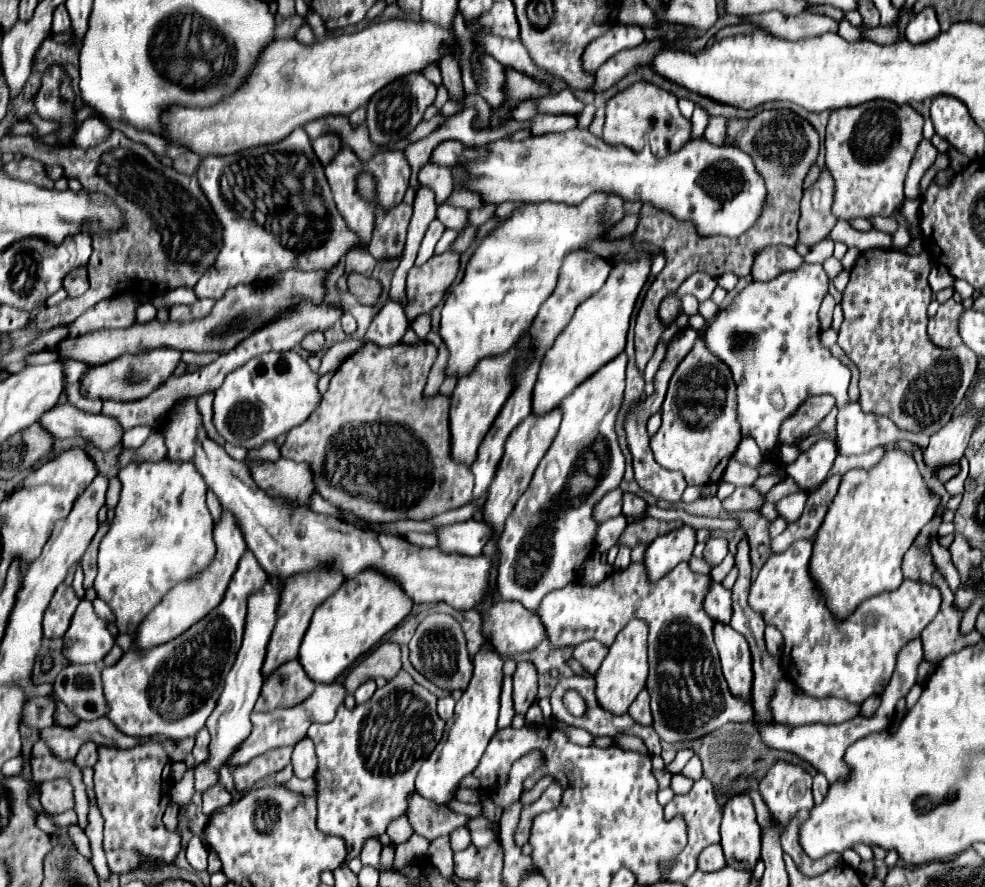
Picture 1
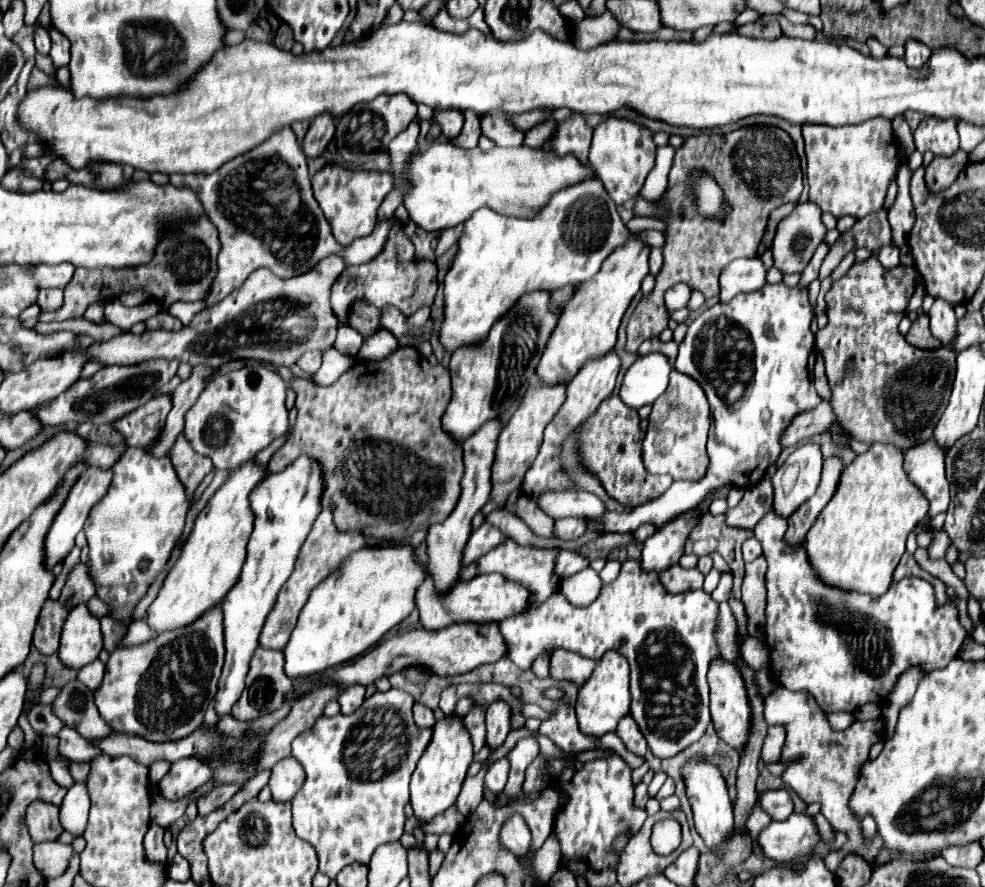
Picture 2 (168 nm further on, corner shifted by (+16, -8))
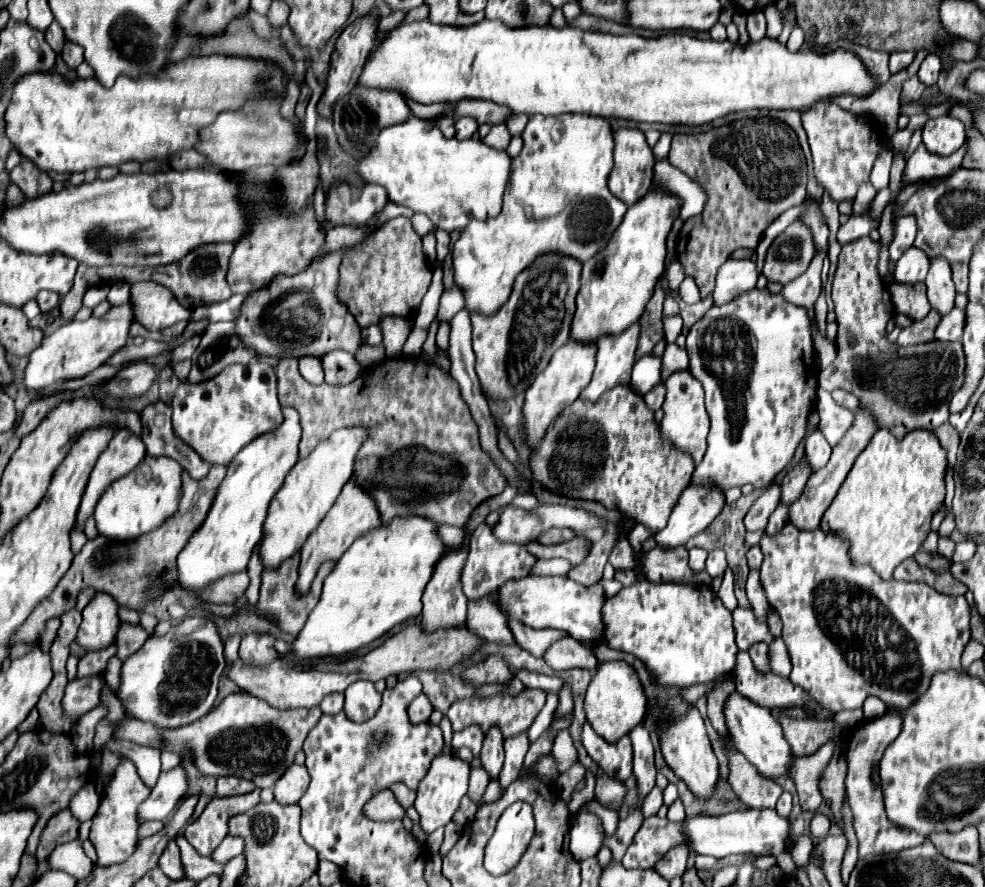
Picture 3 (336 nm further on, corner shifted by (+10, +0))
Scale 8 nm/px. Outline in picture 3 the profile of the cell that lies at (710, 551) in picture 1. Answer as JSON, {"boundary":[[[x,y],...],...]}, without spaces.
{"boundary":[[[712,550],[712,552],[708,554],[708,560],[706,560],[706,572],[710,574],[710,578],[722,576],[722,574],[726,572],[726,566],[728,566],[728,562],[726,562],[724,552]]]}

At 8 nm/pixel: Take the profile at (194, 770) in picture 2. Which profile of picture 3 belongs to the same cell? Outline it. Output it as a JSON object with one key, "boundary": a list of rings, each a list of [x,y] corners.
{"boundary":[[[182,766],[170,772],[162,772],[158,784],[152,788],[152,794],[148,796],[148,800],[144,800],[142,808],[138,808],[138,816],[142,816],[142,824],[150,820],[166,820],[184,798],[186,788],[188,782]]]}

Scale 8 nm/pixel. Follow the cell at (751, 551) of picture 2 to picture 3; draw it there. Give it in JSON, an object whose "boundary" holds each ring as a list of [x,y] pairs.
{"boundary":[[[752,546],[752,548],[748,550],[746,558],[748,558],[750,570],[758,570],[758,568],[762,566],[762,552],[760,552],[760,546]]]}

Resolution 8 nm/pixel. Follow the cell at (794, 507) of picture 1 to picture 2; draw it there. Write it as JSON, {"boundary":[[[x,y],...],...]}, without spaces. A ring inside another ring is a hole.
{"boundary":[[[774,508],[768,512],[768,516],[764,516],[764,520],[760,520],[760,524],[756,524],[754,530],[758,530],[758,540],[764,548],[764,556],[768,560],[768,572],[766,572],[766,624],[764,624],[764,634],[766,634],[766,644],[770,648],[770,668],[772,668],[772,674],[776,676],[776,680],[780,680],[780,684],[788,690],[804,690],[808,694],[812,694],[816,698],[816,702],[820,704],[820,708],[824,712],[854,712],[856,708],[868,704],[868,702],[882,702],[886,700],[886,696],[890,694],[890,690],[894,688],[894,682],[896,678],[910,666],[924,666],[926,672],[932,672],[932,670],[938,670],[938,668],[944,668],[962,647],[964,638],[968,636],[968,632],[960,626],[958,622],[958,614],[956,614],[956,608],[952,604],[944,604],[942,608],[936,608],[934,604],[934,588],[926,582],[926,580],[920,580],[916,576],[910,576],[910,578],[904,578],[900,582],[894,582],[886,594],[882,596],[868,596],[868,594],[858,594],[858,592],[844,592],[844,590],[838,590],[838,588],[832,588],[832,586],[826,586],[822,584],[814,570],[810,568],[808,564],[808,556],[806,556],[806,550],[804,546],[790,546],[786,542],[782,542],[782,536],[786,532],[784,528],[786,520],[782,516],[776,516]],[[842,618],[848,618],[848,624],[842,626]]]}

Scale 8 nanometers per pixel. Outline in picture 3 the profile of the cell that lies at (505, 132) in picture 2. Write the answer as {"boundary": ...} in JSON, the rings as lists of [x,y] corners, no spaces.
{"boundary":[[[502,124],[492,126],[490,134],[484,138],[484,144],[492,146],[492,148],[496,148],[496,150],[506,150],[508,142],[510,142],[510,134],[508,134],[506,130],[502,130]]]}

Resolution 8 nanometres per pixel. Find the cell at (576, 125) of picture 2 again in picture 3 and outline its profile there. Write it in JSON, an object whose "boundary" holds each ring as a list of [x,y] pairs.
{"boundary":[[[584,114],[532,116],[522,132],[522,140],[522,152],[512,158],[502,212],[496,218],[472,220],[454,244],[454,280],[464,290],[466,308],[470,312],[494,314],[506,296],[510,296],[518,272],[544,252],[560,252],[586,262],[606,246],[606,238],[610,238],[610,234],[618,228],[628,210],[626,204],[612,196],[606,184],[614,150],[612,126],[608,120]]]}

